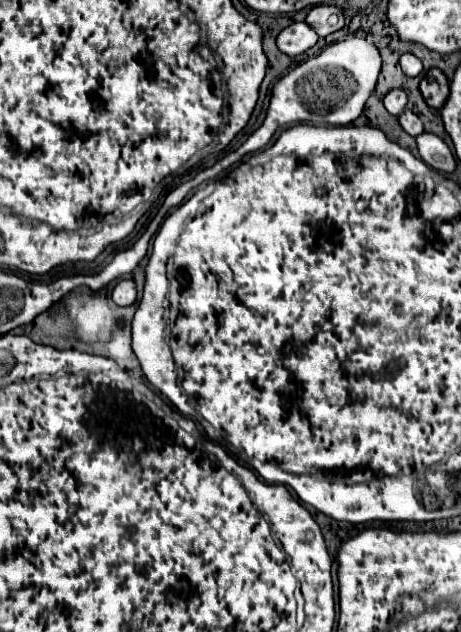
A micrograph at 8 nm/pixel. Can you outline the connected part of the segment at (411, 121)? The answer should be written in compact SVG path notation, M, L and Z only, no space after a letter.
M406 110L406 112L404 112L404 116L400 116L398 120L400 120L402 128L404 128L410 136L420 136L420 134L424 132L420 118L418 118L414 112L410 112L410 110Z

